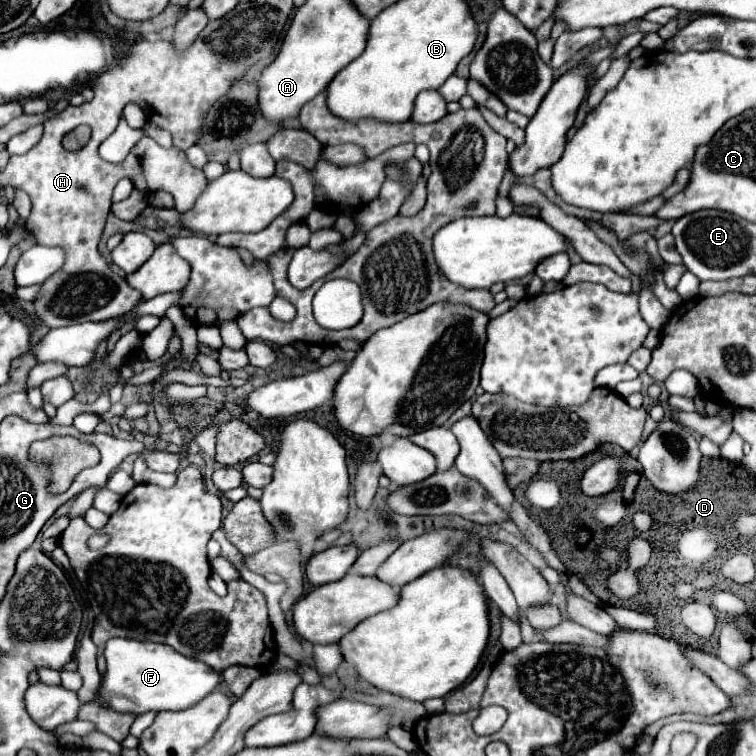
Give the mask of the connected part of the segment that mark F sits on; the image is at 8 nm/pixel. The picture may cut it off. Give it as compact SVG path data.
M112 638L105 645L106 672L94 700L120 714L146 714L162 710L184 710L208 696L220 682L220 674L204 662L182 656L168 644Z

